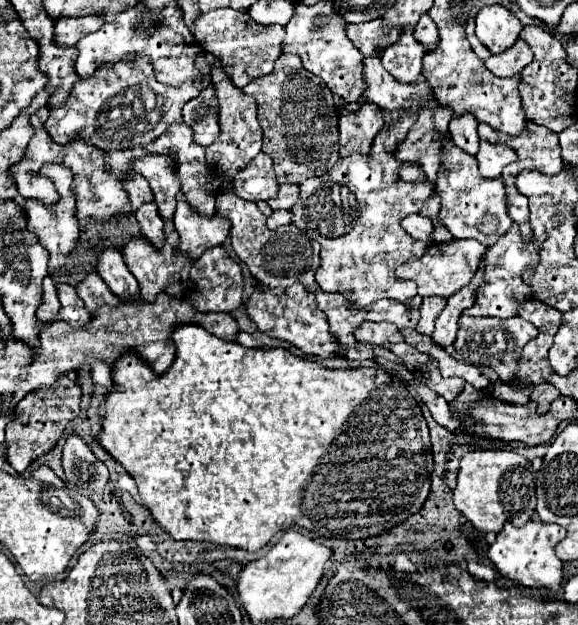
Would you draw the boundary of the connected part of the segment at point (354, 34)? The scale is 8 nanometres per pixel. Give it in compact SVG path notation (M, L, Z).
M380 19L360 23L360 25L348 25L346 35L352 41L352 45L362 51L364 57L370 55L380 57L382 47L390 47L390 43L398 41L398 31L386 31Z

